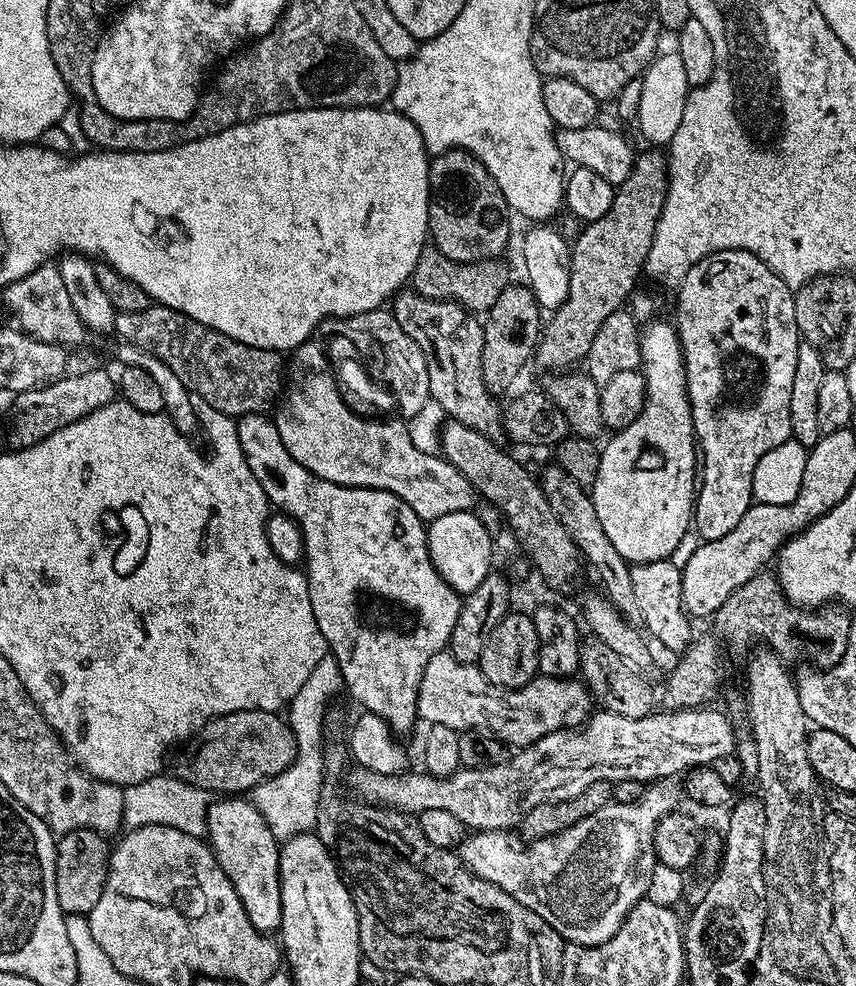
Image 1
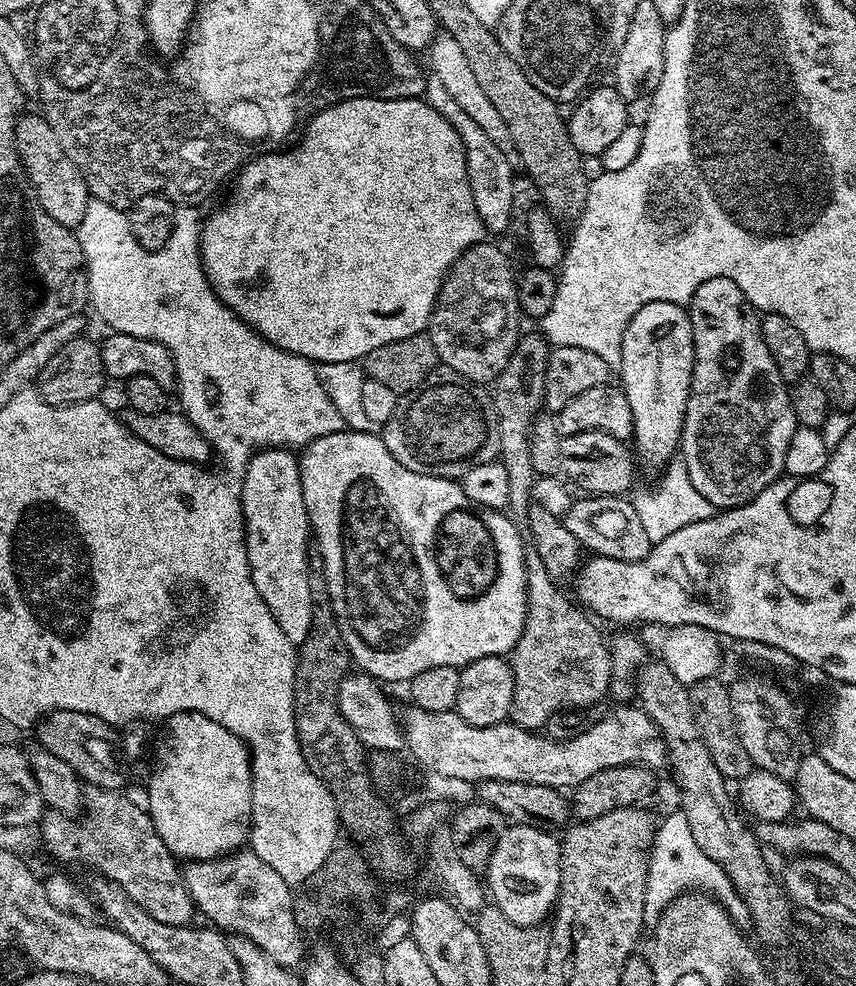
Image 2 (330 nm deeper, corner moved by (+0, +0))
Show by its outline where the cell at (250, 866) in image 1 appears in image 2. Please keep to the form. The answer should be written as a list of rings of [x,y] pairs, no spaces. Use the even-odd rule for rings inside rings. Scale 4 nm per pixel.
[[[197,712],[174,714],[163,721],[162,727],[164,727],[164,733],[161,734],[160,741],[156,744],[156,773],[148,780],[148,804],[146,803],[146,811],[152,817],[154,830],[158,830],[158,838],[162,838],[162,842],[171,850],[173,856],[184,862],[215,860],[217,856],[224,856],[243,849],[249,843],[252,831],[252,766],[254,760],[250,755],[248,745],[243,740],[239,740],[230,730],[226,730],[226,726]]]

